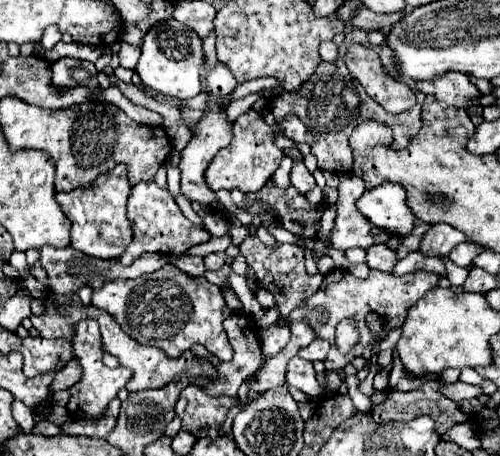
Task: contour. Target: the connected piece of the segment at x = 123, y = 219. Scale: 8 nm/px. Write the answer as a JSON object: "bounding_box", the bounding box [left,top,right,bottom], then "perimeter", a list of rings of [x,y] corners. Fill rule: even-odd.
{"bounding_box":[57,165,133,259],"perimeter":[[[125,165],[99,175],[91,185],[73,189],[69,193],[57,193],[57,201],[63,207],[63,213],[71,221],[71,247],[99,259],[117,259],[133,241],[131,225],[127,221],[127,197],[131,185],[127,181]]]}

